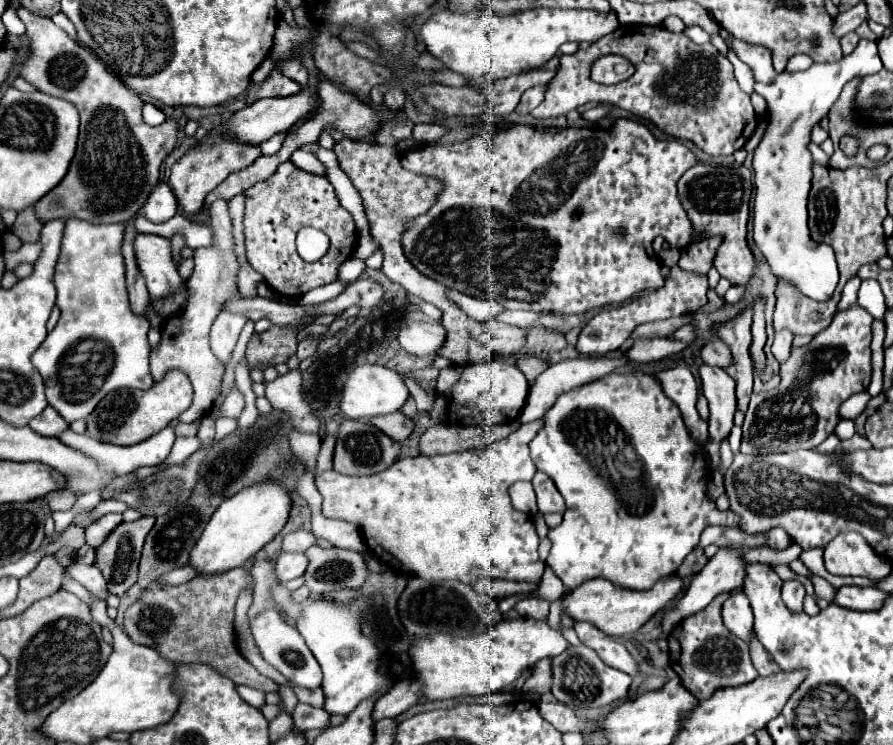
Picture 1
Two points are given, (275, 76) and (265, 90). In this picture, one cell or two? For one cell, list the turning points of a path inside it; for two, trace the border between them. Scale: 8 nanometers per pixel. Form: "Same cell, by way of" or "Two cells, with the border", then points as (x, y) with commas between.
Same cell, by way of (271, 83)

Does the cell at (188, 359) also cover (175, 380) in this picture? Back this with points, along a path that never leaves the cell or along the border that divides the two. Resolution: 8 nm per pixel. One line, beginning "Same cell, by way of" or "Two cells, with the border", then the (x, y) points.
Two cells, with the border (156, 381), (164, 378), (164, 375), (169, 370), (174, 369), (183, 371), (190, 378), (194, 390), (193, 401), (189, 410), (184, 411), (178, 418)

